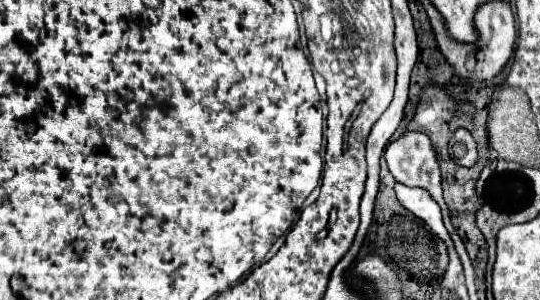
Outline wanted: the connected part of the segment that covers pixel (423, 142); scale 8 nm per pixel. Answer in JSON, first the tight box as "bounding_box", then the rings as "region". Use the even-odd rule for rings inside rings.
{"bounding_box":[386,131,458,237],"region":[[[410,131],[410,133],[404,133],[400,139],[392,141],[388,147],[386,147],[386,163],[388,163],[388,169],[390,173],[394,175],[394,179],[402,185],[408,185],[408,187],[420,187],[420,189],[426,189],[432,199],[442,207],[442,217],[444,217],[444,225],[448,229],[448,233],[452,237],[458,237],[456,235],[456,229],[452,227],[450,223],[450,213],[448,213],[448,207],[442,199],[442,187],[440,187],[440,167],[438,167],[438,161],[436,161],[436,151],[430,143],[430,137],[424,135],[424,133],[416,133],[416,131]]]}

